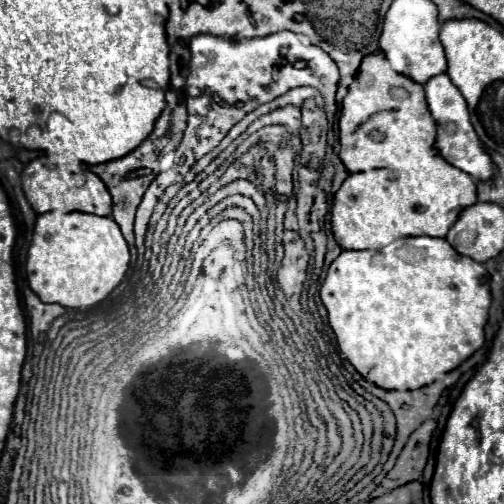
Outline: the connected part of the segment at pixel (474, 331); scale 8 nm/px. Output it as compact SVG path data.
M432 236L398 238L380 250L342 250L342 254L328 268L326 280L320 288L320 298L328 310L330 326L338 338L338 346L344 352L344 356L352 362L352 366L366 380L378 384L380 388L388 388L388 390L416 390L416 388L422 388L426 384L432 384L438 376L458 368L468 356L472 356L484 344L484 326L488 322L488 310L492 304L490 276L488 276L484 264L480 264L468 256L458 254L444 238L432 238Z

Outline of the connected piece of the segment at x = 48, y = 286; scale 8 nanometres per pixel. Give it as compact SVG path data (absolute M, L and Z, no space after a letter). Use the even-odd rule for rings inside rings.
M46 212L35 222L26 260L30 288L42 302L88 308L102 302L124 278L130 262L128 244L112 218L84 212Z

